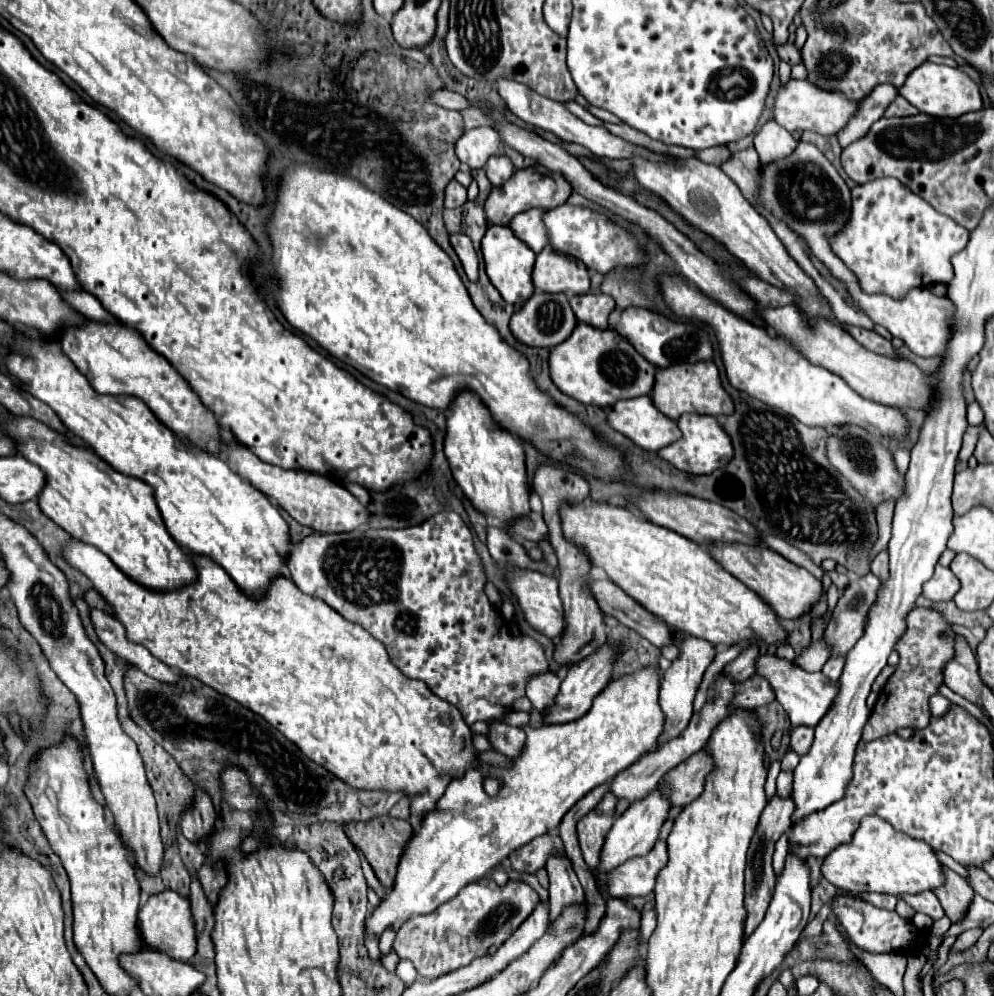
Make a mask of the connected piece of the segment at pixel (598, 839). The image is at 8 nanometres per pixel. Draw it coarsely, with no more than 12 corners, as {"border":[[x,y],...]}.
{"border":[[608,792],[576,824],[582,858],[600,862],[604,838],[614,824],[616,796]]}

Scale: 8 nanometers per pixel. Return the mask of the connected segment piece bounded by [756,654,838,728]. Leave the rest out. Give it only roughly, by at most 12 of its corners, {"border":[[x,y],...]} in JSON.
{"border":[[760,656],[792,726],[814,728],[838,694],[838,682],[790,660]]}

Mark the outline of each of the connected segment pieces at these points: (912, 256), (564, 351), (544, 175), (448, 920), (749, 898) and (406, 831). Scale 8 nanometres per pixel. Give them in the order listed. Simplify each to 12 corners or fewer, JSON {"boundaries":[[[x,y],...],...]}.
{"boundaries":[[[896,182],[852,188],[832,250],[860,290],[948,284],[970,232]],[[578,322],[550,376],[582,404],[650,394],[656,366],[616,330]],[[536,166],[516,170],[486,200],[490,224],[552,210],[572,186]],[[526,882],[464,886],[404,922],[394,950],[434,980],[506,942],[536,906]],[[792,798],[766,804],[746,864],[744,936],[772,900],[774,842],[790,828]],[[390,816],[344,824],[378,880],[392,888],[412,836]]]}

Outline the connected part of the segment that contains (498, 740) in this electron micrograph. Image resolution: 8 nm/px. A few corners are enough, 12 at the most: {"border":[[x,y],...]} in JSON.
{"border":[[508,724],[490,726],[496,752],[518,758],[526,732]]}

